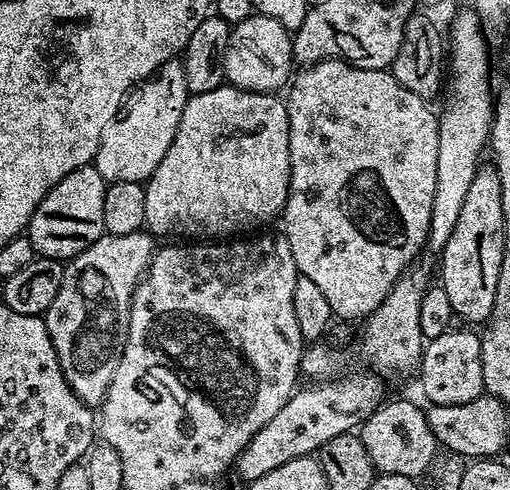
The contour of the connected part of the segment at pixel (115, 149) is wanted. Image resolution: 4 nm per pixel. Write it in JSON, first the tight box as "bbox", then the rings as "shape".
{"bbox":[94,60,189,183],"shape":[[[180,60],[162,64],[153,77],[133,89],[122,112],[106,124],[98,144],[94,165],[105,183],[147,183],[154,168],[162,164],[162,156],[166,156],[174,132],[178,132],[178,120],[182,120],[182,108],[186,108],[189,97],[186,72]]]}

